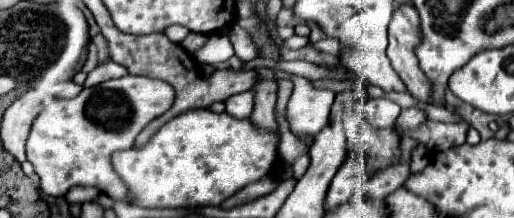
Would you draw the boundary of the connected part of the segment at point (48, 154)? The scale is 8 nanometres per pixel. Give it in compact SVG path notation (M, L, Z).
M121 76L95 88L83 88L71 100L53 100L35 118L29 140L27 160L41 178L41 190L47 196L65 196L73 186L93 186L113 200L131 202L123 180L115 174L111 154L133 146L137 134L173 104L171 86L151 78Z

